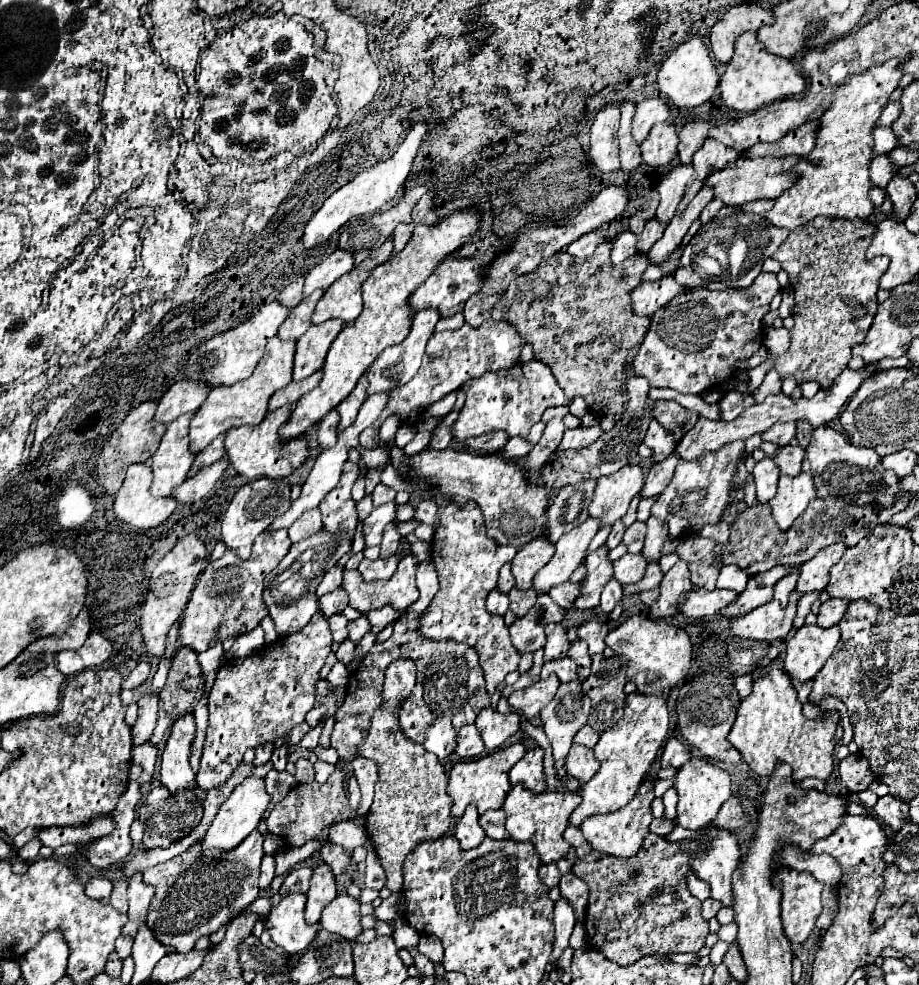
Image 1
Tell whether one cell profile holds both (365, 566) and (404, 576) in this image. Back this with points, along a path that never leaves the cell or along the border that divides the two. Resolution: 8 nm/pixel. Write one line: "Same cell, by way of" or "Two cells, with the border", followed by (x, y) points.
Two cells, with the border (378, 580), (388, 579), (392, 577), (392, 574), (394, 574), (396, 568), (398, 567), (398, 562), (400, 561), (400, 554)

